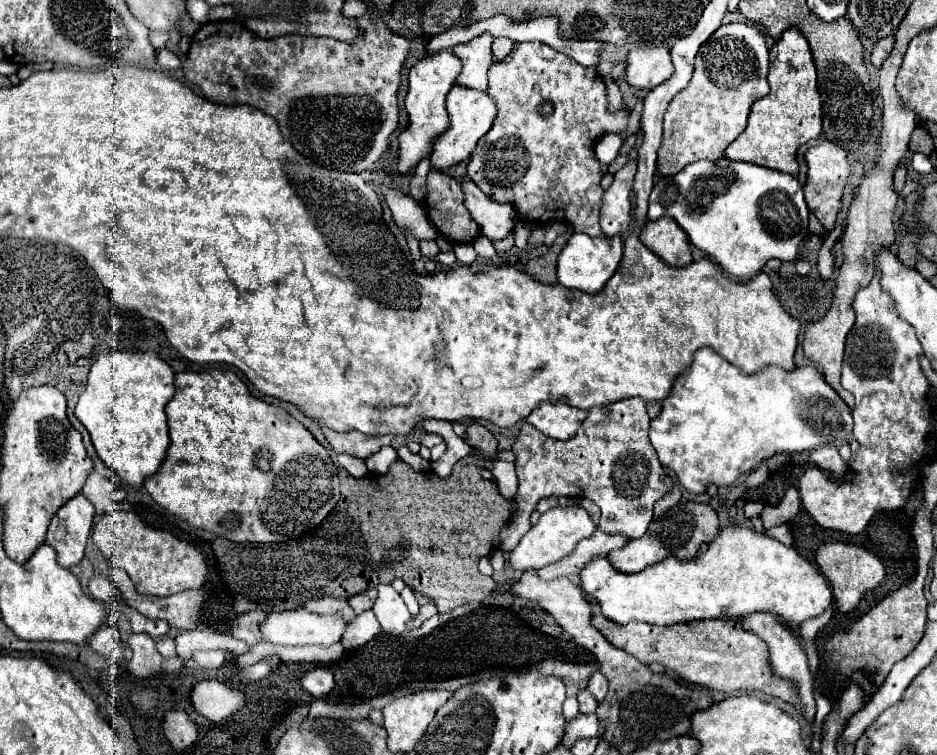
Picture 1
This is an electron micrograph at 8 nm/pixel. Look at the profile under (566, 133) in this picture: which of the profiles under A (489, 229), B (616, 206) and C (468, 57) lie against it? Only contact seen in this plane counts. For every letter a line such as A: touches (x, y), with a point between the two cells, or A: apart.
A: touches (491, 199)
B: touches (599, 214)
C: touches (487, 77)

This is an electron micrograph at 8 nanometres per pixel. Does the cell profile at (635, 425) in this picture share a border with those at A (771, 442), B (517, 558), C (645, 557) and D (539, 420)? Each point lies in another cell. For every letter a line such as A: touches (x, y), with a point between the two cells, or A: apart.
A: touches (656, 451)
B: touches (520, 540)
C: touches (645, 532)
D: touches (554, 438)

